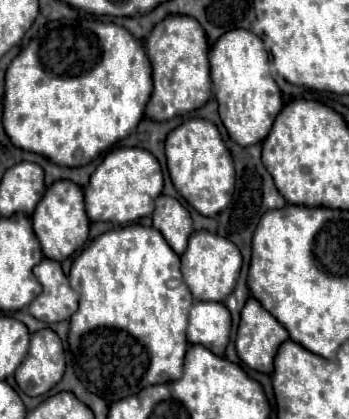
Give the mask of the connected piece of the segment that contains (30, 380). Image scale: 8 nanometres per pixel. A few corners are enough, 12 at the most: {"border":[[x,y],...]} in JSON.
{"border":[[54,330],[32,334],[16,370],[24,394],[40,396],[60,382],[62,340]]}

